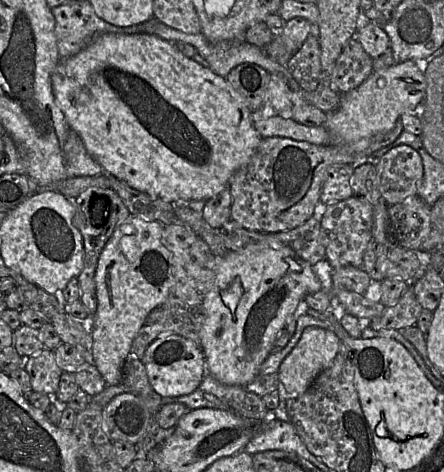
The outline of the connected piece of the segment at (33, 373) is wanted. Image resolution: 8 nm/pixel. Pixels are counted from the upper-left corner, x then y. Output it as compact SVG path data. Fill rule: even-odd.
M44 348L36 355L25 358L23 369L29 374L34 392L52 395L53 398L63 372L56 363L53 350Z

